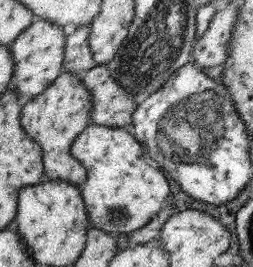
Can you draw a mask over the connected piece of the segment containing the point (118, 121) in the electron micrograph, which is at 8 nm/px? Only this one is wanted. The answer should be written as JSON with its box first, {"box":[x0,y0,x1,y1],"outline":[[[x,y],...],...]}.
{"box":[79,64,138,128],"outline":[[[95,64],[81,74],[79,80],[92,96],[89,124],[120,128],[129,126],[138,100],[123,90],[123,86],[113,82],[106,64]]]}

